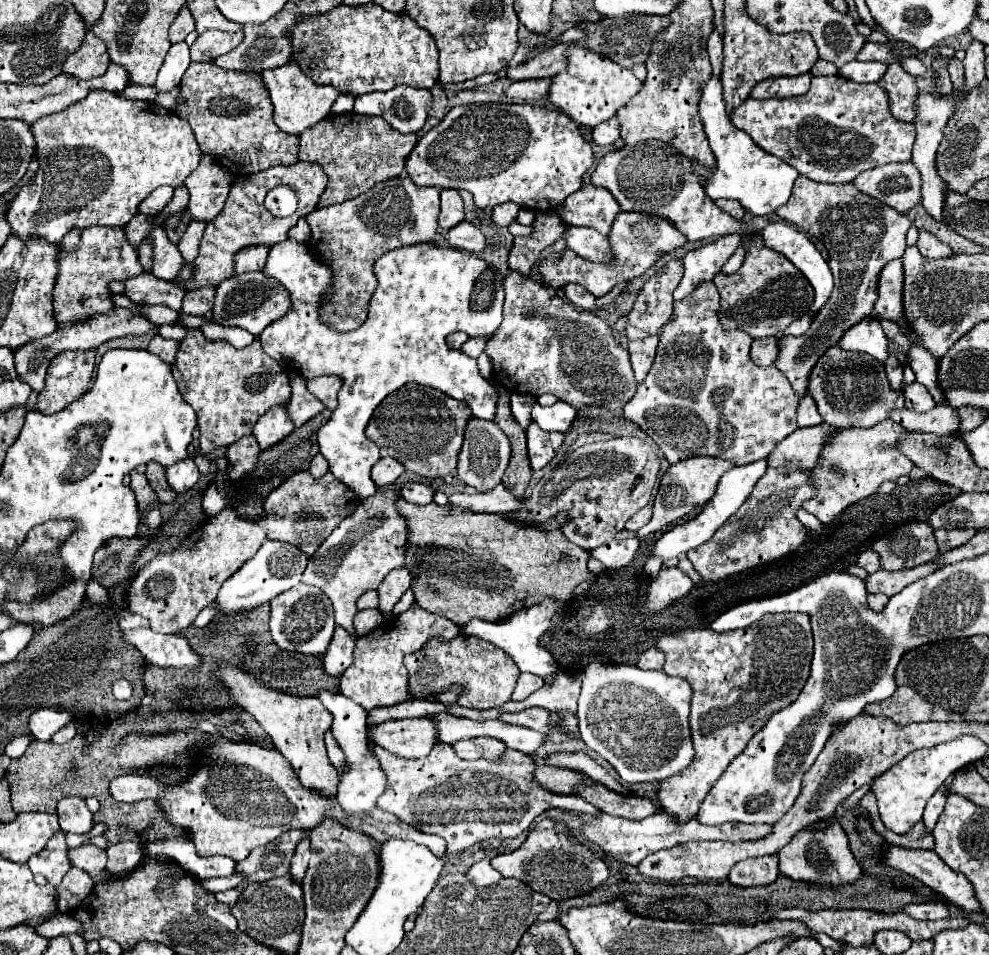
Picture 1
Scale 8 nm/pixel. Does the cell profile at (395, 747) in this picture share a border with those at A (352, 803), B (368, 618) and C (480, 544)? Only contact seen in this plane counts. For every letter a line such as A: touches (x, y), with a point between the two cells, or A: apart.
A: touches (366, 734)
B: apart
C: apart

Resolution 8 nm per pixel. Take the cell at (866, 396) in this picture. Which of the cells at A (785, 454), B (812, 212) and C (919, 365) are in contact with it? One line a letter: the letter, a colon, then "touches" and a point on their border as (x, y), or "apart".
A: touches (830, 424)
B: touches (814, 366)
C: apart

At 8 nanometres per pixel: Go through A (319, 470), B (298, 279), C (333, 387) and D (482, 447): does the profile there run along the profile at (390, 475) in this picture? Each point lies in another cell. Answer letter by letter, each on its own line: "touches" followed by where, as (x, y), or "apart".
A: apart
B: touches (371, 476)
C: apart
D: apart

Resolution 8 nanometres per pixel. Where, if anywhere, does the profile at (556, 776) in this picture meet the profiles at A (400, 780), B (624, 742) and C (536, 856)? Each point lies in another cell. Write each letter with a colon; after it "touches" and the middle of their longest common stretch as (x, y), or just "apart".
A: touches (546, 789)
B: apart
C: apart

